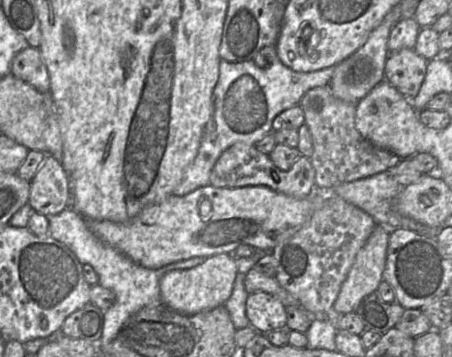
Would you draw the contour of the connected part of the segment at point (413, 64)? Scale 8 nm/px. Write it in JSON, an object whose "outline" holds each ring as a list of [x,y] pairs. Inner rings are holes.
{"outline":[[[414,49],[389,53],[385,63],[385,80],[406,98],[414,98],[424,81],[428,61]]]}

